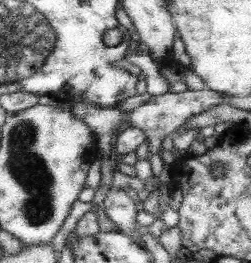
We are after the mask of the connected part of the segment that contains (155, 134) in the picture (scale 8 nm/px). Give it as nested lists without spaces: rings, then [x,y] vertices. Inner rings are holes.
[[[203,88],[201,90],[187,90],[186,92],[168,92],[163,95],[151,96],[146,103],[132,109],[128,114],[127,127],[137,127],[144,130],[147,135],[148,141],[148,155],[147,158],[152,164],[153,172],[155,175],[160,175],[160,172],[164,169],[164,164],[166,164],[167,159],[162,155],[162,140],[164,138],[173,136],[180,128],[182,124],[186,121],[190,121],[192,117],[196,117],[202,114],[205,110],[209,108],[214,108],[219,104],[229,102],[229,98],[225,93],[221,93],[215,90],[210,90],[208,88]]]

